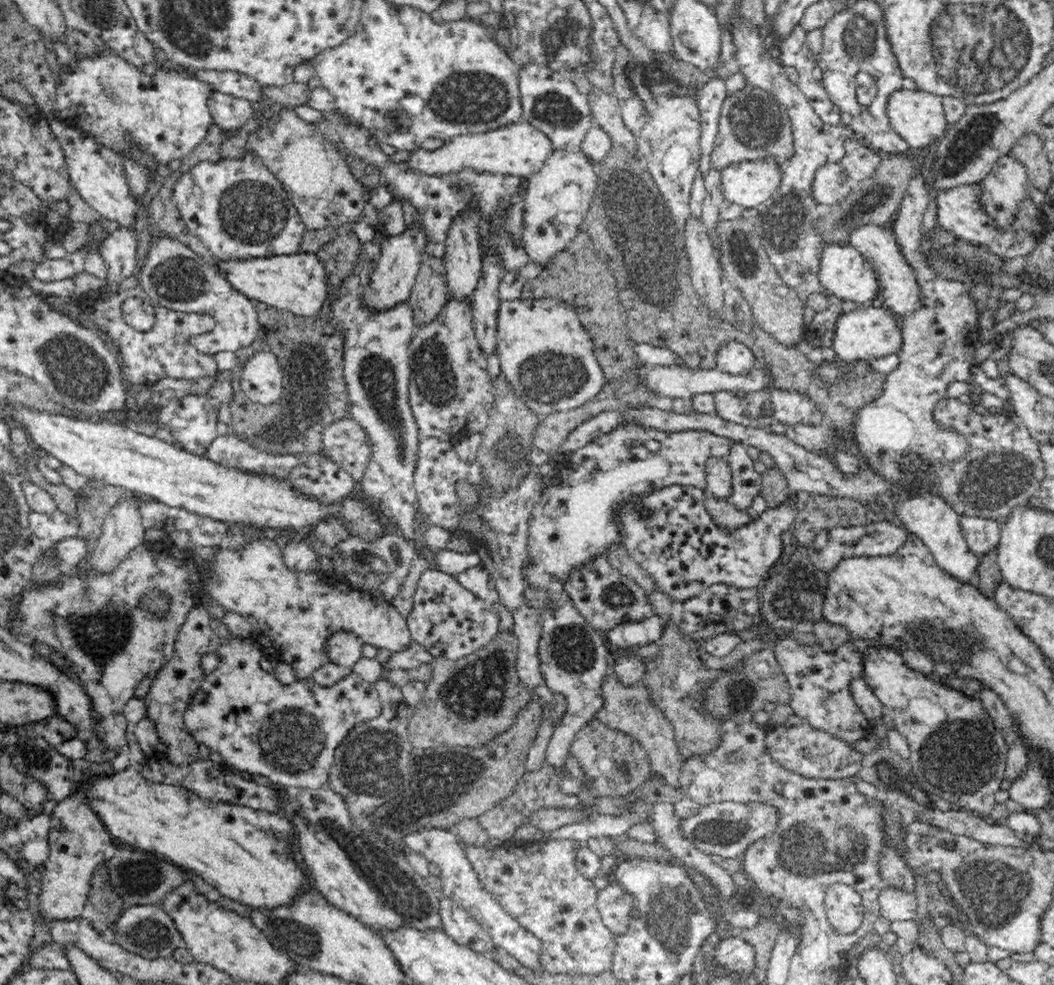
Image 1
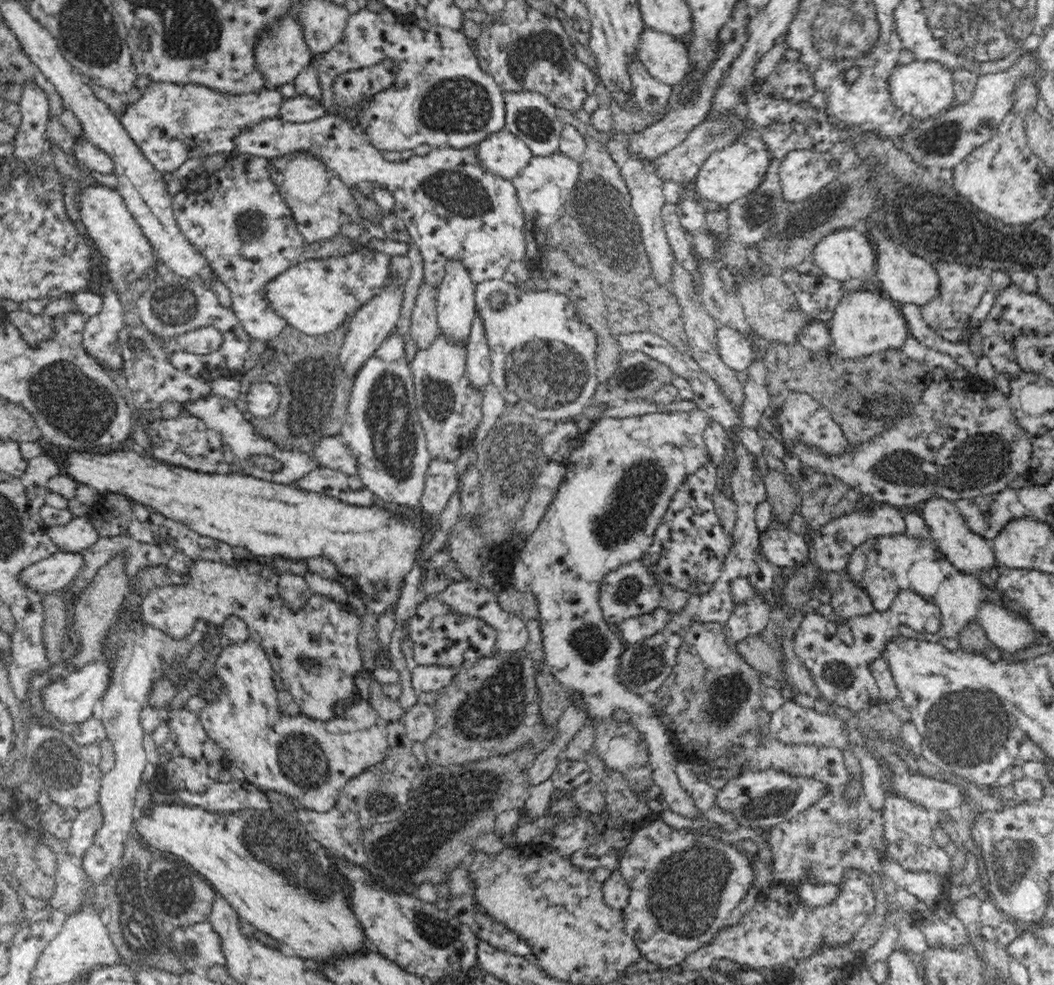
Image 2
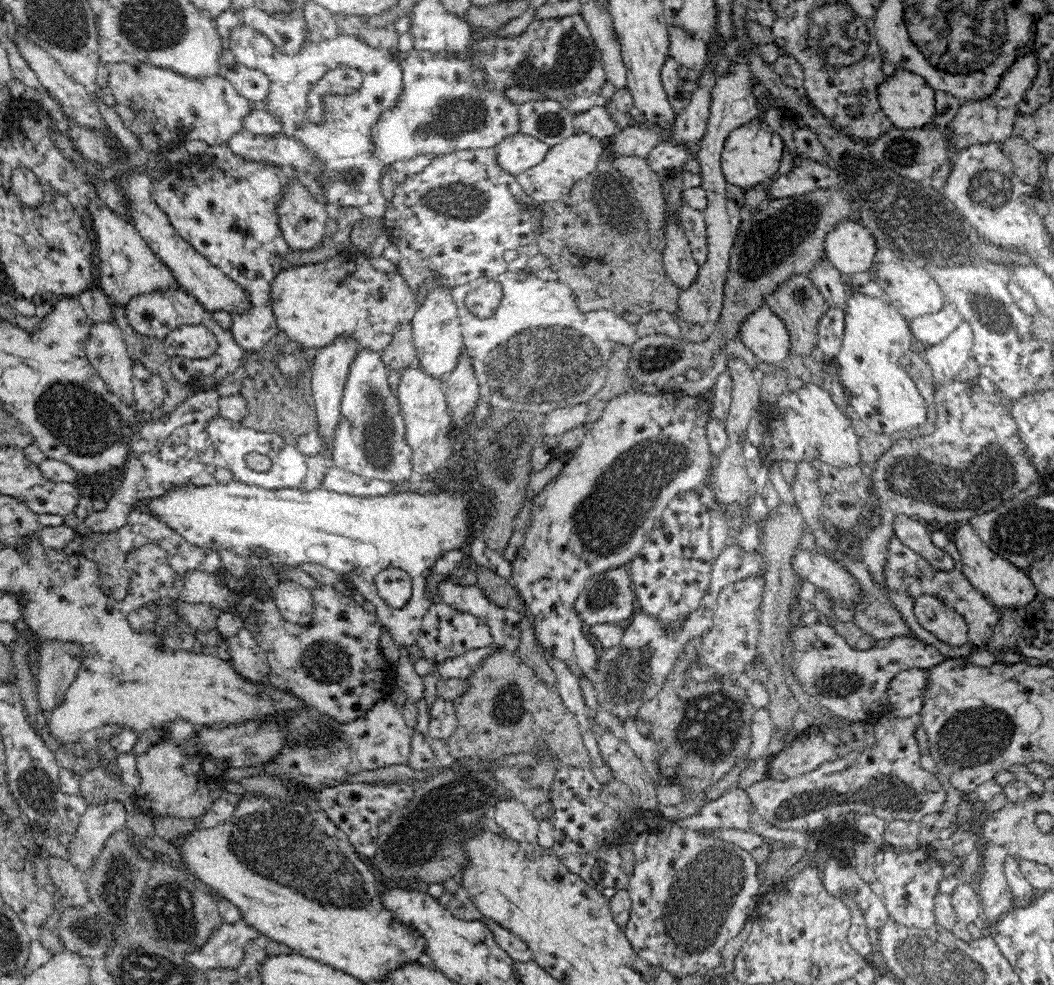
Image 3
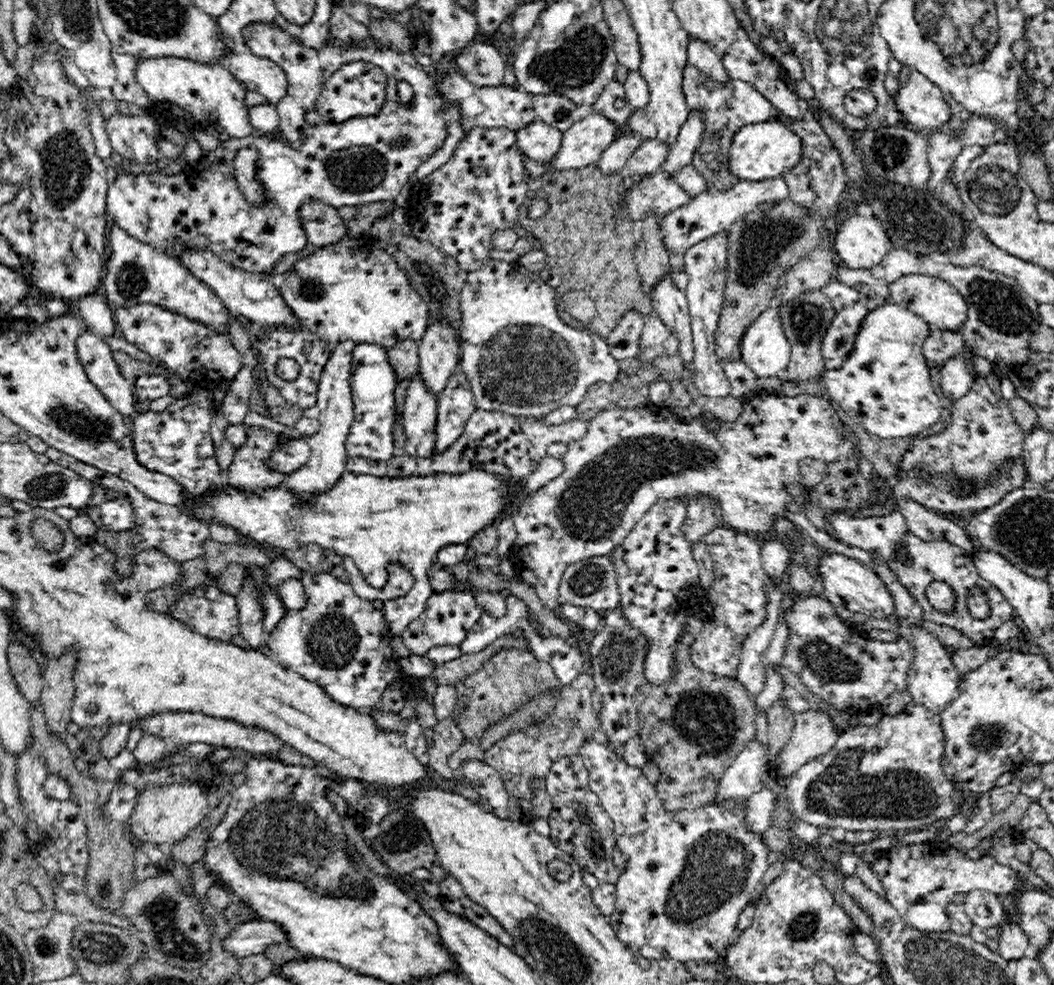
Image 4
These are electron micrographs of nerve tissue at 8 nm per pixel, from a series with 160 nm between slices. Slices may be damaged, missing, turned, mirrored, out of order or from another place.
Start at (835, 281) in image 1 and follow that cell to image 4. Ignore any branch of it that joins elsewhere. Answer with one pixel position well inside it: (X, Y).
(861, 242)

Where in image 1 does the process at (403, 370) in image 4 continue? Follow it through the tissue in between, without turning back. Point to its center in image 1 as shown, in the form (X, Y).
(429, 293)

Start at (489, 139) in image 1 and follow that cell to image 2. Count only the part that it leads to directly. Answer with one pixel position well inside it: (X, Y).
(505, 154)

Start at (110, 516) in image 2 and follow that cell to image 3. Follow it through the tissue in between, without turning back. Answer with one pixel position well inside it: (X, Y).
(101, 547)

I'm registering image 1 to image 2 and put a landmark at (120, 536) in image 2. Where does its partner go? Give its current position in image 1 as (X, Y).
(110, 524)

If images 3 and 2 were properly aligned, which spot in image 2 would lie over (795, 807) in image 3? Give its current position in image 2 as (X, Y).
(798, 794)

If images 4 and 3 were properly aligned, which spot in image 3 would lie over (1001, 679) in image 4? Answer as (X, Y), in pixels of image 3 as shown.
(990, 683)

